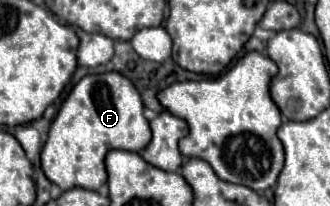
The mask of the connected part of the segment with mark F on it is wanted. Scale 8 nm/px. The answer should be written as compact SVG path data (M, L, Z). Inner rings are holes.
M105 72L105 74L89 74L81 78L69 96L65 98L61 110L57 112L51 128L49 128L49 138L43 146L41 152L41 168L45 176L57 184L61 190L75 188L77 184L87 190L99 190L101 184L107 180L105 172L105 154L109 150L131 150L131 152L141 152L151 138L151 128L149 122L143 116L143 102L135 86L123 78L119 72Z

